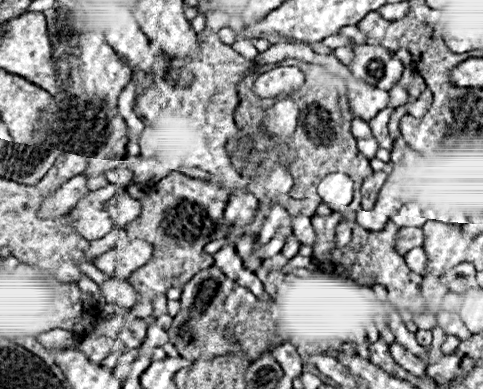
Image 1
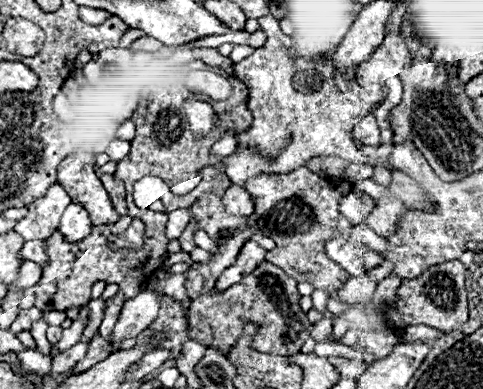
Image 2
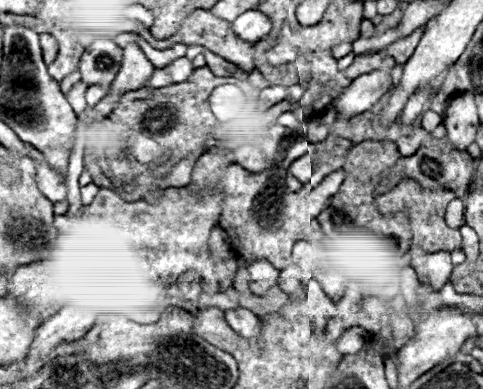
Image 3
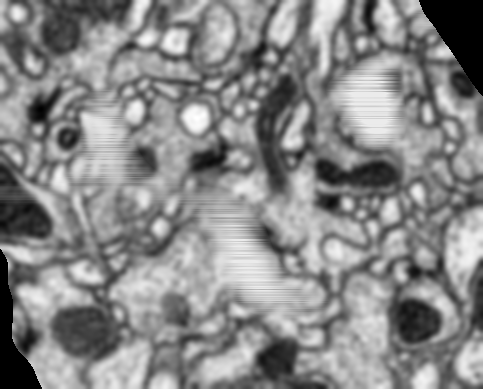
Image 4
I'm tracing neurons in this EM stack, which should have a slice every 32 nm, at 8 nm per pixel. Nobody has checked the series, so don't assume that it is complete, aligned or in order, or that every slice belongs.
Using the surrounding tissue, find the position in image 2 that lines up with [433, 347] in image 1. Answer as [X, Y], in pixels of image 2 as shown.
[45, 343]

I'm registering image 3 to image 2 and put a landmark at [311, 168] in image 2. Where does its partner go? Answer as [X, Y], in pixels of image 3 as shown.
[221, 230]

